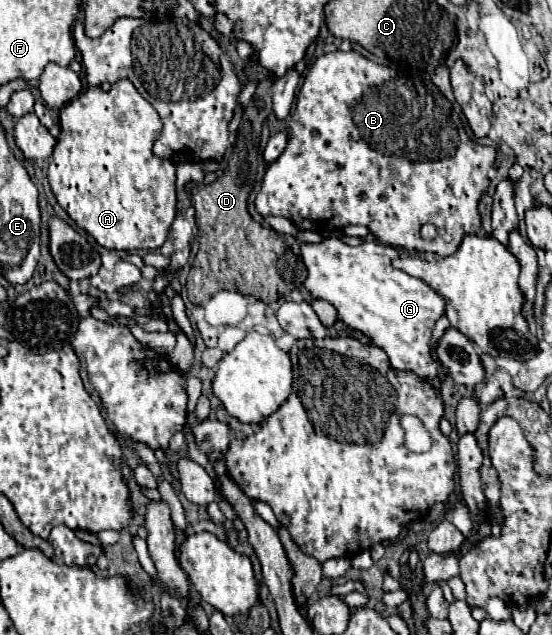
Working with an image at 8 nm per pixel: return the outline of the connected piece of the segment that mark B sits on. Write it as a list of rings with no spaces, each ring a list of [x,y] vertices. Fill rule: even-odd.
[[[335,51],[335,53],[321,55],[313,63],[309,73],[305,75],[303,85],[301,85],[299,95],[297,95],[295,111],[293,111],[293,115],[289,119],[289,143],[287,143],[285,151],[279,155],[279,159],[269,165],[269,169],[265,173],[265,179],[263,179],[263,187],[255,197],[255,209],[261,215],[287,217],[287,219],[291,219],[295,223],[295,227],[299,227],[303,231],[307,231],[307,229],[317,231],[323,237],[329,237],[337,227],[365,225],[365,227],[369,227],[371,235],[377,241],[385,243],[385,245],[405,249],[409,253],[413,253],[413,251],[415,253],[435,253],[439,257],[445,257],[445,255],[451,255],[461,245],[461,239],[465,235],[469,235],[469,233],[479,235],[481,233],[481,221],[479,221],[477,203],[479,203],[481,195],[489,187],[487,171],[493,167],[493,163],[495,163],[495,149],[479,145],[467,135],[459,115],[453,113],[453,105],[447,101],[445,95],[441,95],[441,91],[435,85],[427,85],[421,79],[411,79],[411,77],[407,77],[403,73],[397,73],[395,69],[391,69],[387,65],[373,63],[367,57],[363,57],[361,53],[357,53],[357,51],[347,51],[347,53]],[[425,223],[435,225],[435,229],[437,229],[435,239],[421,237],[421,227]]]

